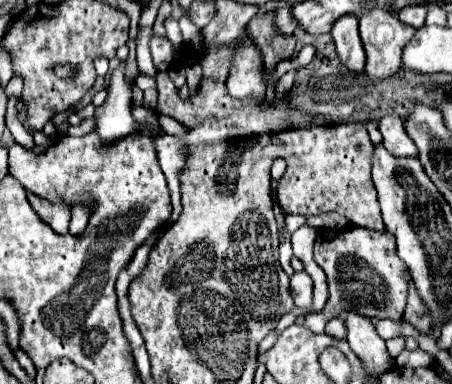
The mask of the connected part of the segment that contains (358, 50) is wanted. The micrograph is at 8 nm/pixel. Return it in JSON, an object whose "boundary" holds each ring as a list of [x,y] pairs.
{"boundary":[[[342,16],[334,24],[334,42],[340,62],[354,72],[364,72],[366,66],[366,52],[358,32],[358,18],[356,16]]]}

